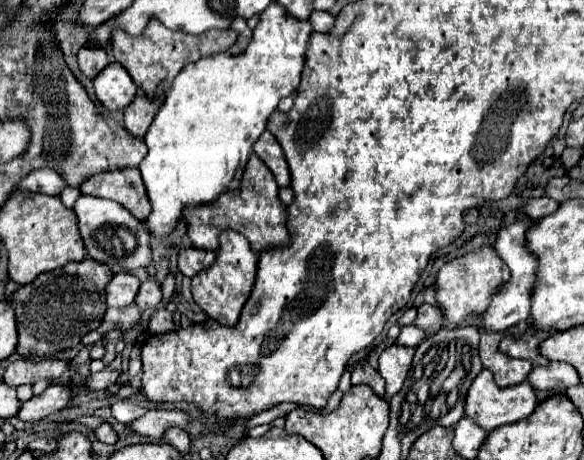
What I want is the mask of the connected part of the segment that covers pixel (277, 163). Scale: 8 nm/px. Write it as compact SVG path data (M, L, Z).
M265 130L259 136L259 140L253 146L253 152L267 164L267 168L273 172L279 186L283 188L291 186L291 174L287 170L287 160L283 158L283 150L269 130Z

